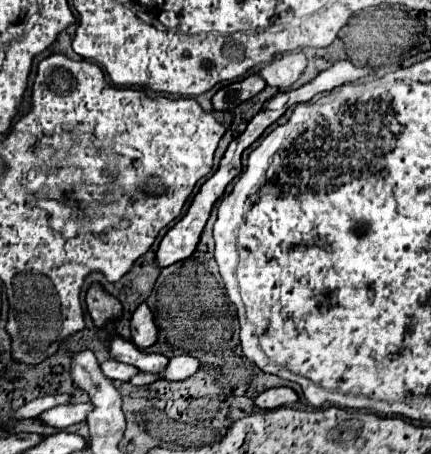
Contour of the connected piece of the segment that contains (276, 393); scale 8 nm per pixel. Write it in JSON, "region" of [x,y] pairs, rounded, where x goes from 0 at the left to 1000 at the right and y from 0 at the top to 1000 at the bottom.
{"region":[[[633,852],[592,874],[592,892],[601,901],[643,901],[689,883],[689,866],[675,852]]]}

